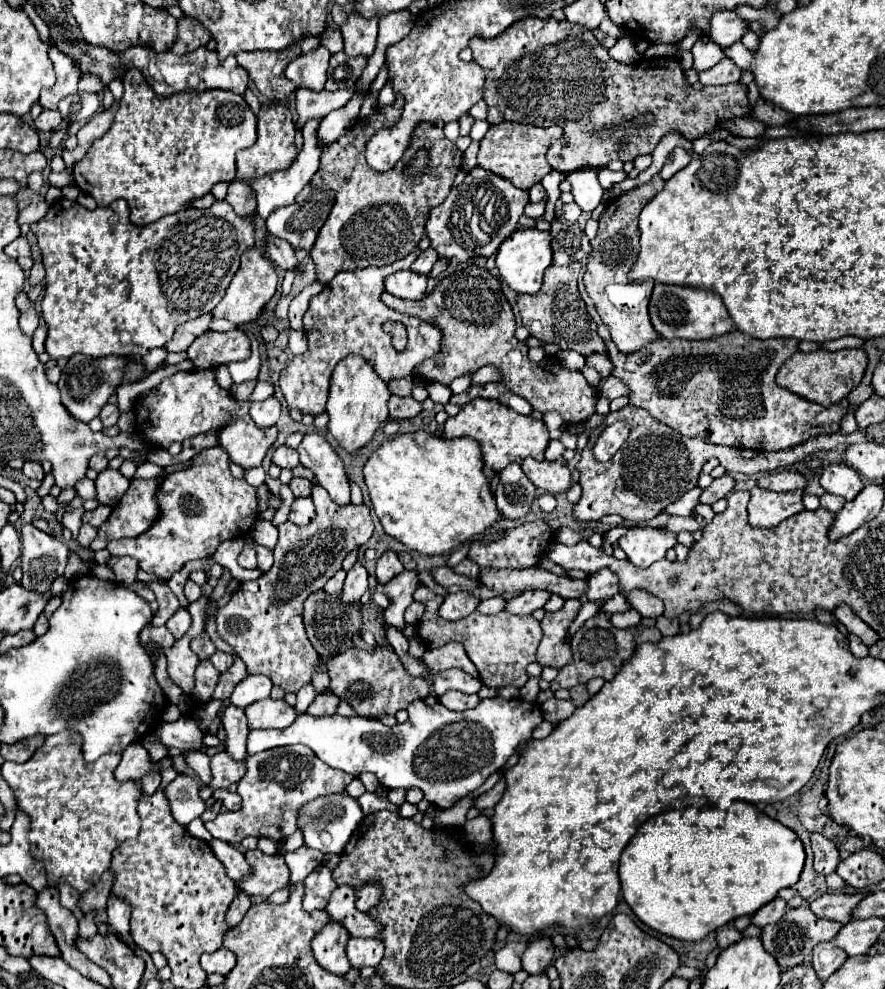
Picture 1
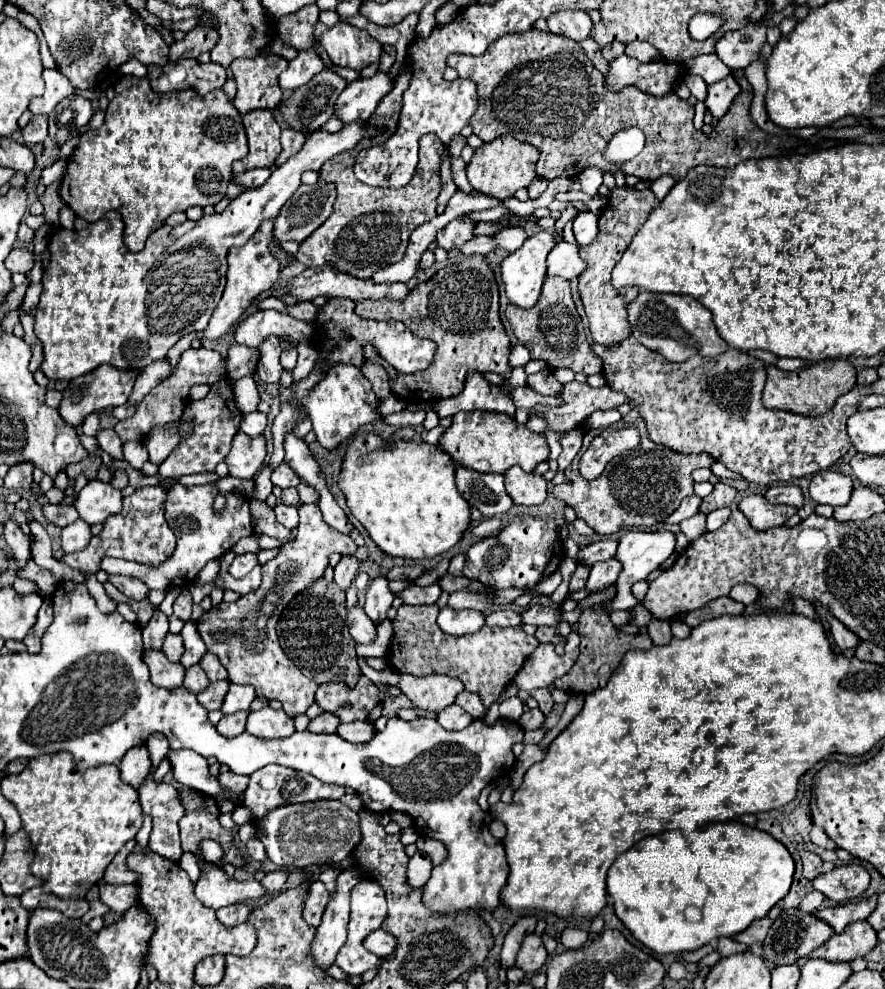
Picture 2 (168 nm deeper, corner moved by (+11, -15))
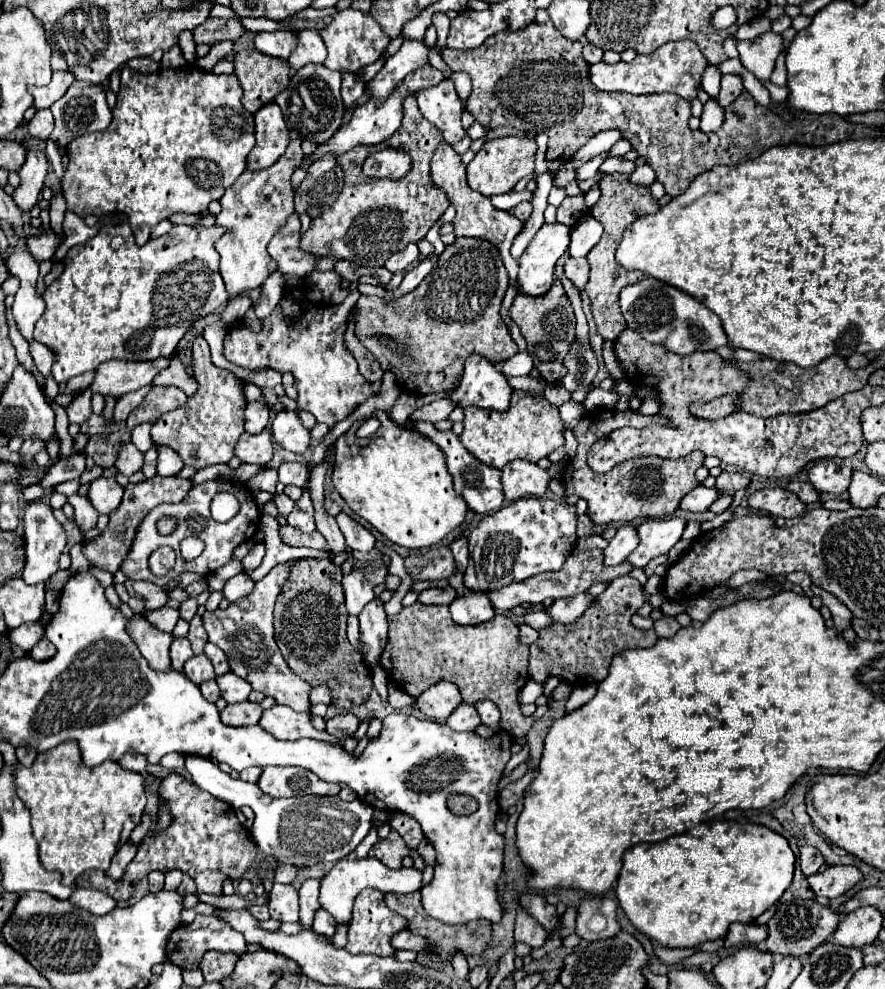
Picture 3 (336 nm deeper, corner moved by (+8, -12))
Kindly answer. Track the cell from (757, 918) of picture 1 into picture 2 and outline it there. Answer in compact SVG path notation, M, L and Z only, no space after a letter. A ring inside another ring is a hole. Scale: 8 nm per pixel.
M766 916L766 918L760 918L756 922L752 922L746 930L742 930L740 934L736 934L732 940L736 942L742 942L746 944L748 948L760 948L760 944L764 942L766 934L768 934L768 928L770 928L772 920Z

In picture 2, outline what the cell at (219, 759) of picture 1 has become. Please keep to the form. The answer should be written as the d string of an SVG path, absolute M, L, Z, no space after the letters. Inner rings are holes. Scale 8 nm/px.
M234 772L220 774L220 782L222 782L222 786L226 786L228 790L234 790L234 792L244 792L248 788L248 776L238 776Z

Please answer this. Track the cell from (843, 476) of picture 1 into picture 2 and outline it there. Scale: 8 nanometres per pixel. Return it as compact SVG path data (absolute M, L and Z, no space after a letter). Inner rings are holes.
M822 470L810 480L810 496L818 504L844 506L850 500L852 488L852 478L834 470Z

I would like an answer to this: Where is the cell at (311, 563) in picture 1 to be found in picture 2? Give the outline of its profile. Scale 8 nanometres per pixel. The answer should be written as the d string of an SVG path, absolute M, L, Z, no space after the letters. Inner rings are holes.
M302 504L298 512L300 512L300 524L298 524L296 540L290 544L284 544L280 548L280 554L262 566L260 588L242 596L232 604L222 602L214 606L212 610L204 612L196 622L206 648L220 658L220 662L228 670L228 678L236 684L254 686L258 696L266 696L268 700L272 698L280 700L284 712L292 718L298 714L304 714L310 708L310 704L314 702L318 684L308 680L294 666L294 662L282 652L278 644L276 622L280 620L280 614L288 606L288 602L302 588L322 578L328 566L330 554L334 552L354 554L358 548L350 536L330 528L324 522L322 512L316 504Z

